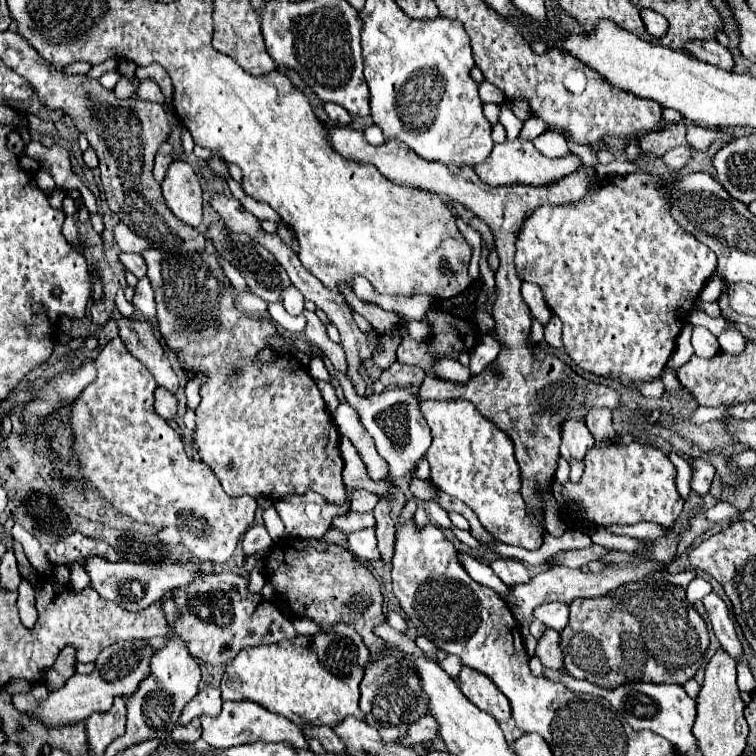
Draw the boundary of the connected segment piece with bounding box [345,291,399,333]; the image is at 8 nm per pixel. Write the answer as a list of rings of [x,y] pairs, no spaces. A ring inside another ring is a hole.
[[[351,291],[345,295],[345,299],[349,301],[349,305],[351,305],[353,311],[357,311],[359,315],[363,315],[373,325],[373,329],[377,333],[393,333],[393,329],[397,327],[397,321],[399,321],[399,315],[397,313],[387,313],[387,311],[379,309],[377,305],[363,303]]]

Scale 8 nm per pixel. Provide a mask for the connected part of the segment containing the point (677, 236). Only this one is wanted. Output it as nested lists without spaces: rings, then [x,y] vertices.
[[[637,171],[629,175],[613,175],[613,177],[603,177],[599,181],[599,187],[595,191],[589,191],[579,203],[565,203],[565,205],[541,205],[535,211],[531,211],[517,235],[517,251],[515,251],[515,269],[521,281],[531,281],[541,287],[543,297],[549,305],[551,311],[555,311],[563,323],[563,345],[567,349],[567,355],[585,371],[597,373],[601,377],[605,375],[619,375],[627,381],[651,381],[661,375],[667,359],[671,357],[675,349],[675,339],[681,331],[681,327],[687,323],[687,315],[695,301],[699,299],[699,293],[715,273],[717,267],[717,257],[715,253],[697,241],[691,233],[681,229],[675,219],[671,217],[671,201],[669,197],[663,197],[667,193],[667,179],[663,179],[659,173],[649,173],[649,171]]]

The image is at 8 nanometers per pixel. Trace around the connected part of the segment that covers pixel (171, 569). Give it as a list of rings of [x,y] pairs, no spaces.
[[[89,557],[85,571],[89,573],[91,585],[97,589],[101,597],[109,601],[119,601],[119,605],[123,605],[125,609],[139,611],[159,601],[165,593],[169,593],[177,585],[187,585],[189,581],[193,581],[203,571],[203,565],[181,563],[181,561],[175,561],[175,563],[127,563],[127,561],[111,563],[99,557]]]

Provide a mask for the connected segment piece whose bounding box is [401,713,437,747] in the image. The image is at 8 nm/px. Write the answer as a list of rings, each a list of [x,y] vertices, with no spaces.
[[[429,713],[429,715],[425,715],[423,719],[419,719],[417,723],[413,723],[409,727],[407,737],[403,737],[401,745],[413,747],[413,745],[419,745],[419,743],[435,739],[435,735],[437,735],[437,719]]]

